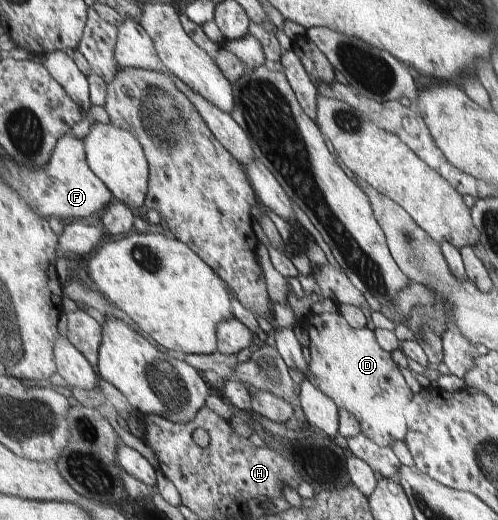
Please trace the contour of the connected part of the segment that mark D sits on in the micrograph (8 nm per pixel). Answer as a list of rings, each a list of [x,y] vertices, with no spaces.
[[[290,289],[288,292],[286,307],[278,305],[278,319],[280,325],[292,325],[292,327],[302,327],[306,329],[309,336],[309,371],[313,378],[312,383],[323,391],[332,401],[336,403],[339,411],[346,409],[349,411],[361,425],[361,431],[368,437],[373,439],[376,445],[380,447],[392,447],[392,443],[396,441],[406,441],[408,435],[408,407],[413,401],[415,393],[408,387],[400,367],[396,365],[396,361],[392,359],[392,353],[384,351],[378,341],[374,330],[364,328],[350,327],[350,323],[346,321],[346,315],[341,315],[340,312],[315,314],[309,307],[309,302],[304,297],[298,298],[294,292],[296,289]]]

